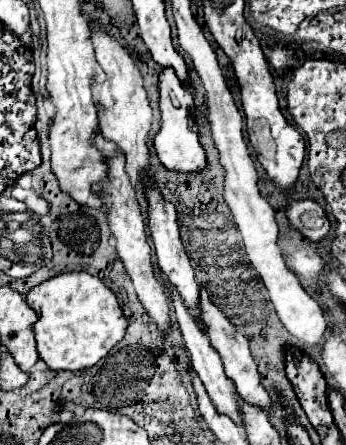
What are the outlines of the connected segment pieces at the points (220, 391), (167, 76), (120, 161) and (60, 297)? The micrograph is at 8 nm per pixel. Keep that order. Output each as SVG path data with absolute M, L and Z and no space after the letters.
M169 286L169 288L171 288L171 300L173 300L173 308L175 308L177 324L179 324L179 328L181 328L185 348L187 348L189 354L191 354L193 370L199 374L199 378L201 378L201 382L203 382L203 386L205 386L205 390L207 390L211 402L215 404L215 408L217 408L219 412L227 414L231 420L235 420L235 422L239 424L239 410L235 408L235 396L237 396L237 392L235 392L235 386L231 384L231 380L229 380L229 378L225 376L225 372L223 372L223 364L221 364L221 360L219 360L219 354L217 354L215 348L211 346L211 342L209 342L207 334L203 332L203 328L197 324L195 316L193 316L193 314L187 310L187 306L183 304L179 292L177 292L173 286Z
M171 68L159 72L159 108L161 108L161 126L153 138L155 152L161 164L177 172L201 172L205 168L205 150L197 138L197 124L193 118L193 94L183 88L179 78Z
M101 132L93 138L93 144L103 154L103 160L107 164L107 180L93 184L93 192L101 194L101 198L103 198L103 208L107 212L109 228L111 228L111 234L115 236L115 240L117 240L115 248L119 252L119 258L125 264L127 274L131 276L131 280L135 284L137 296L139 296L141 304L145 306L147 314L157 322L157 326L159 326L161 332L167 332L167 328L169 328L169 296L165 292L163 282L159 282L157 276L155 276L155 272L153 272L151 248L149 248L149 242L147 242L141 208L139 208L139 202L135 198L135 190L133 190L133 186L129 182L129 176L127 176L127 172L123 168L125 166L125 156L123 156L121 148L115 142L103 138Z
M65 272L41 282L29 290L27 304L39 314L33 326L37 352L51 370L75 372L95 366L123 340L127 330L127 320L115 294L87 272Z

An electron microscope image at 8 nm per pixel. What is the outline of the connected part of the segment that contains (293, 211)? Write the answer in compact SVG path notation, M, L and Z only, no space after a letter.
M285 194L287 196L287 200L289 200L289 204L287 204L287 218L289 218L289 222L293 224L293 228L297 228L299 232L303 232L305 234L305 238L309 238L309 240L313 240L313 242L317 242L317 240L323 240L327 234L329 234L329 220L327 220L327 216L325 216L325 210L323 210L323 206L319 206L317 202L313 202L313 200L293 200L289 194Z

